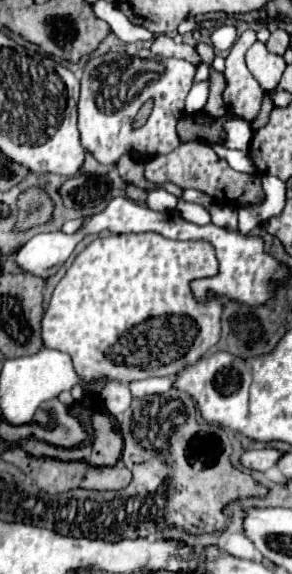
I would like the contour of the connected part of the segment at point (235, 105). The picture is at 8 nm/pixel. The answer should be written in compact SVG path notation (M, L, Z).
M245 30L235 44L231 46L225 62L225 78L227 78L227 88L223 92L223 100L229 112L235 116L257 116L261 100L263 100L263 90L259 82L253 78L249 68L245 66L245 52L249 46L257 41L253 30Z

